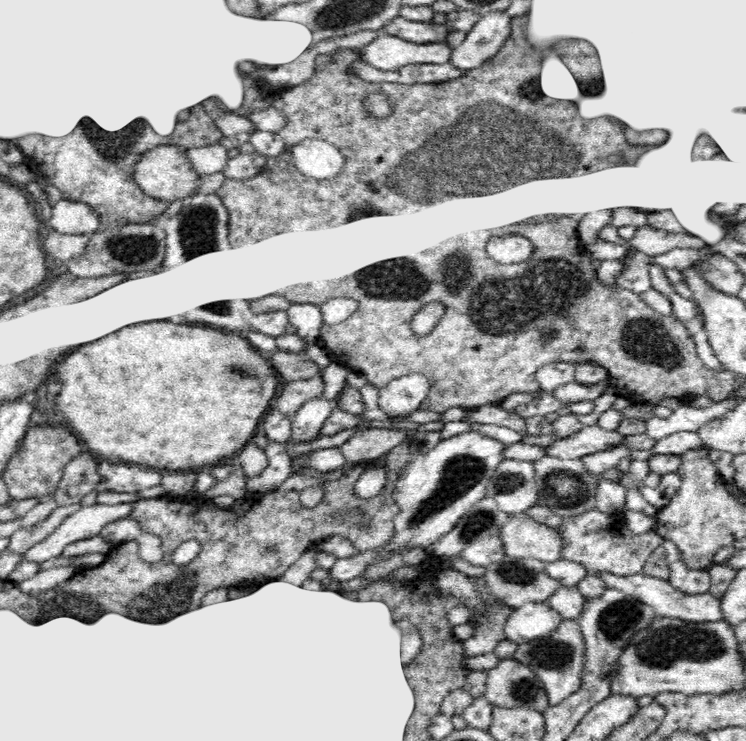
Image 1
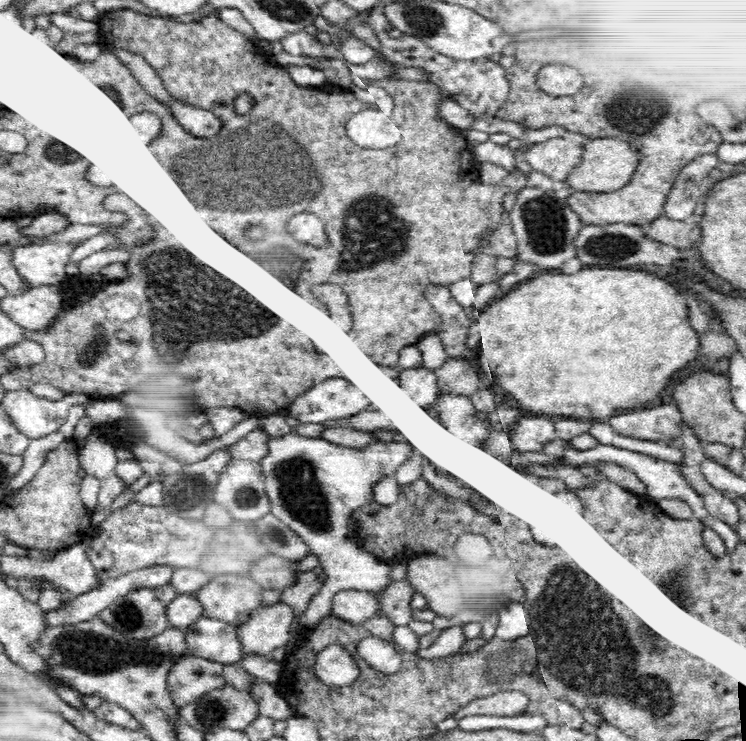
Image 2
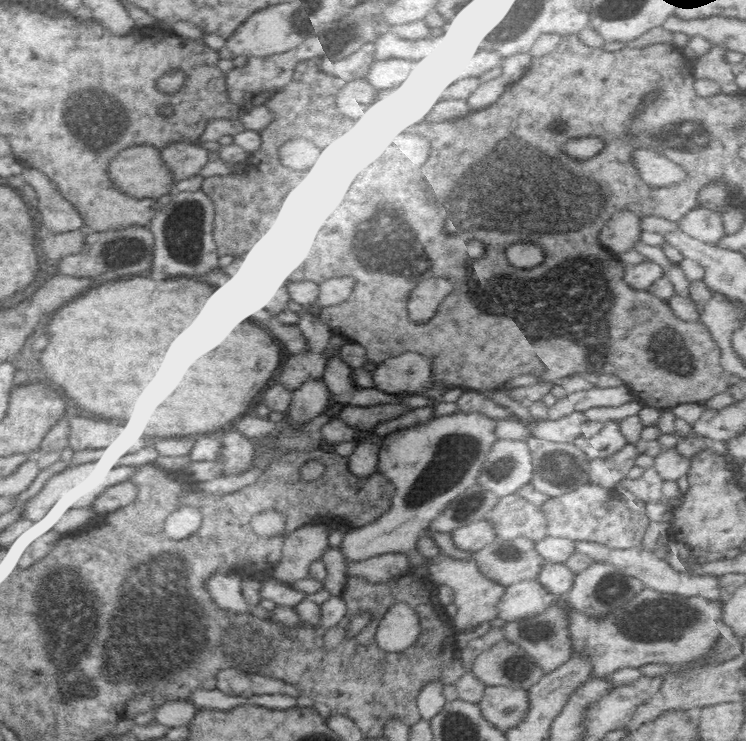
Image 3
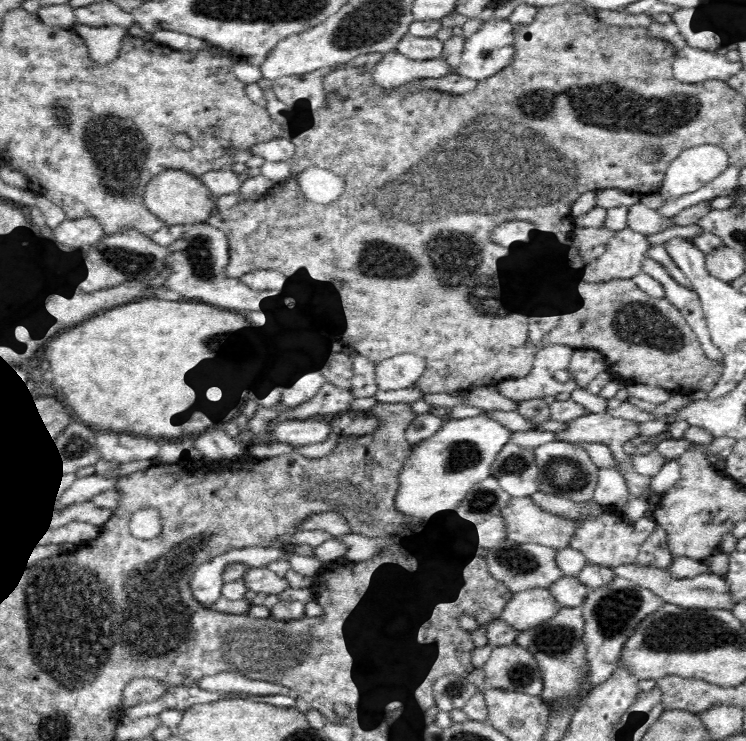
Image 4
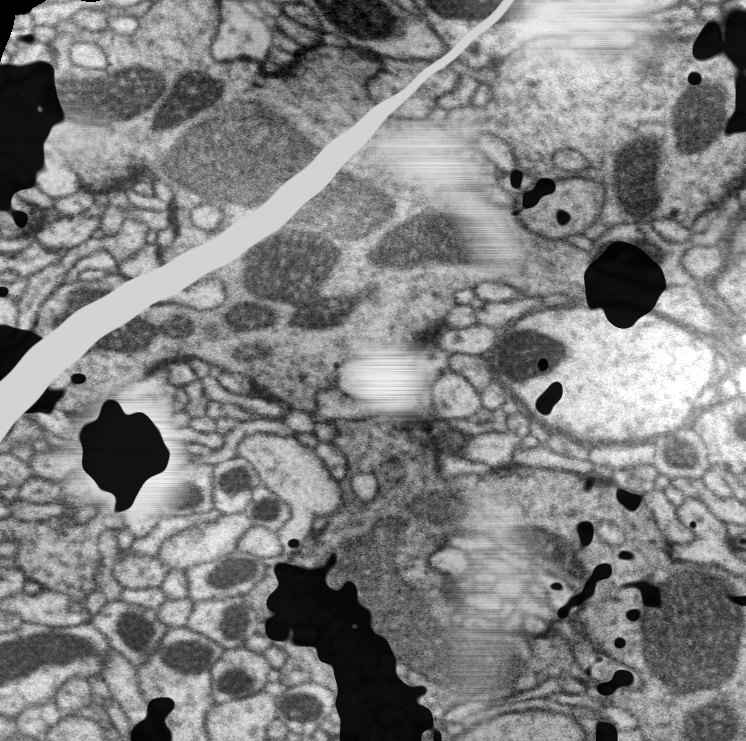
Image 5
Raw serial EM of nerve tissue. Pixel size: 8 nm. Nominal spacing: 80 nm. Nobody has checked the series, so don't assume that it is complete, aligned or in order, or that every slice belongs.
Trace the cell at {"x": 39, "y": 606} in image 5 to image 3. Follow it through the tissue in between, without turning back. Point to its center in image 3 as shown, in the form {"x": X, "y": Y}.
{"x": 655, "y": 574}

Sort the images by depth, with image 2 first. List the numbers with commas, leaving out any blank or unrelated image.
2, 3, 1, 4, 5

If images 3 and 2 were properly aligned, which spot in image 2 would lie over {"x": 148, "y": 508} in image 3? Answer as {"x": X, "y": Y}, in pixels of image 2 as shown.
{"x": 600, "y": 489}

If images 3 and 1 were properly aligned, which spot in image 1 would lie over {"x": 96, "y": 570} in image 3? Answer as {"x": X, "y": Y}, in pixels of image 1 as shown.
{"x": 104, "y": 601}

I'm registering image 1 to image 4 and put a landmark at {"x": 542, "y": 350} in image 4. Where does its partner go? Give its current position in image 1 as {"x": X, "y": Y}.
{"x": 545, "y": 366}

